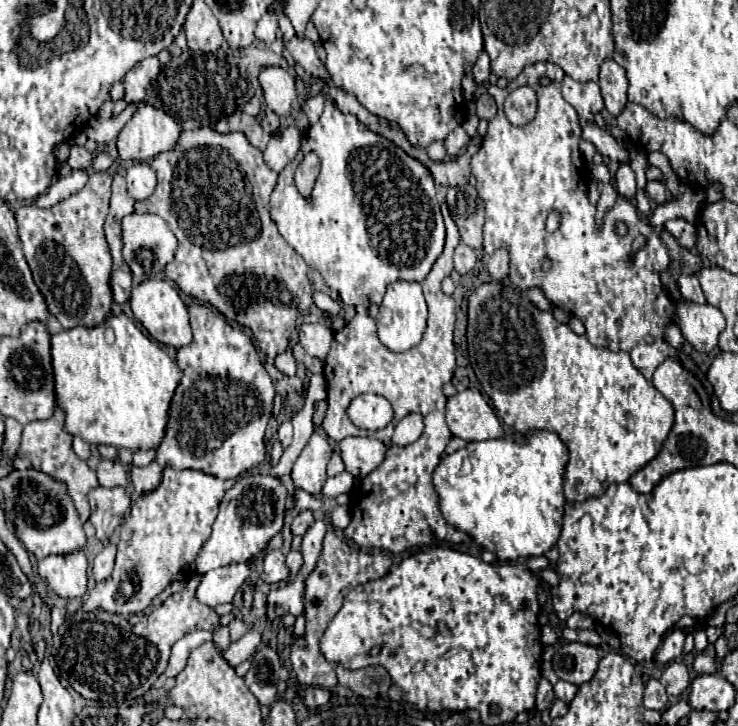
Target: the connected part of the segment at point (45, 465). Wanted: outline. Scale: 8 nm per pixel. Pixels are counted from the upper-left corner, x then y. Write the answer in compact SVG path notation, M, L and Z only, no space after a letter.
M60 407L54 411L54 415L46 421L32 421L24 427L24 435L22 435L22 443L18 447L18 453L12 461L12 465L16 469L26 469L26 467L36 467L42 469L50 475L54 475L56 479L64 481L68 485L68 493L76 503L76 509L80 513L80 519L86 521L90 515L90 507L88 507L88 493L98 485L96 473L86 465L86 461L82 461L74 451L72 451L72 435L68 435L64 431L64 411L60 411Z

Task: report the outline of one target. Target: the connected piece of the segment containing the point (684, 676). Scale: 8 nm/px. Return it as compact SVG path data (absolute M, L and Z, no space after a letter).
M676 661L670 663L670 665L666 667L666 671L662 673L660 683L664 685L664 689L666 689L668 695L674 695L674 697L682 695L684 689L688 687L688 683L690 683L686 665L684 665L684 663L676 663Z

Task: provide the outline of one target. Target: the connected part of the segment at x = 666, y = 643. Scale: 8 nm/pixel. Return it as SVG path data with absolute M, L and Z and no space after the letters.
M682 629L670 631L664 637L664 641L658 647L658 651L656 651L656 657L654 657L656 663L658 665L668 665L670 661L674 661L676 657L682 655L682 647L684 647L684 631Z

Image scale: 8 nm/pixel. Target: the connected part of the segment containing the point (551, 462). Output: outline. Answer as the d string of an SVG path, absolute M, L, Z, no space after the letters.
M534 431L526 443L512 443L504 439L488 439L468 443L464 449L446 455L434 471L434 487L440 495L440 509L444 519L468 533L478 545L492 551L498 561L514 561L516 557L540 557L550 551L562 531L564 517L564 469L568 463L568 447L552 431Z

